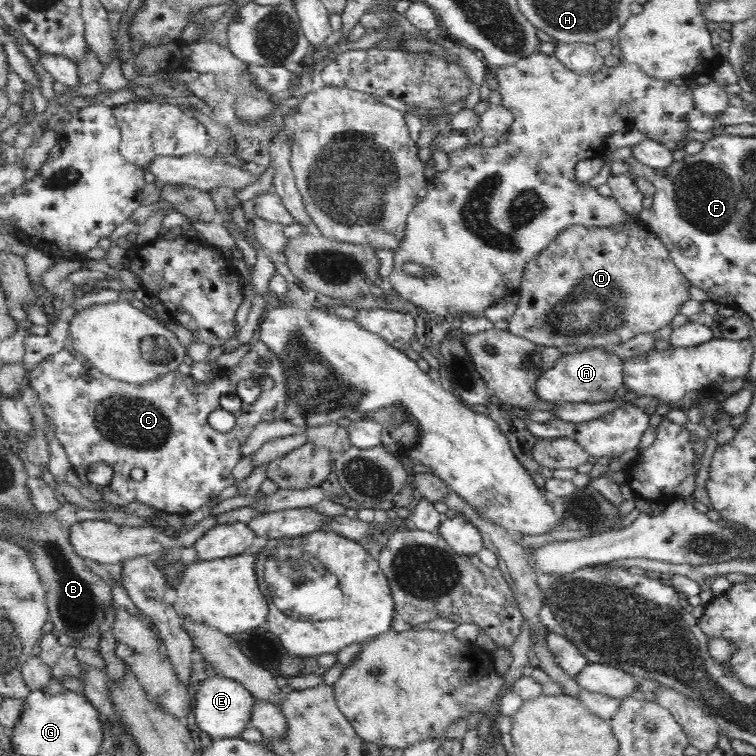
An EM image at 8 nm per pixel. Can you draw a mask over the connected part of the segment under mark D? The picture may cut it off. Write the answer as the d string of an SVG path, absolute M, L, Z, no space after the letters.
M631 216L626 223L612 226L570 224L538 256L524 264L519 305L511 315L508 330L546 347L584 351L618 346L635 336L671 326L682 304L691 299L690 287L691 282L674 265L661 238L639 218Z

